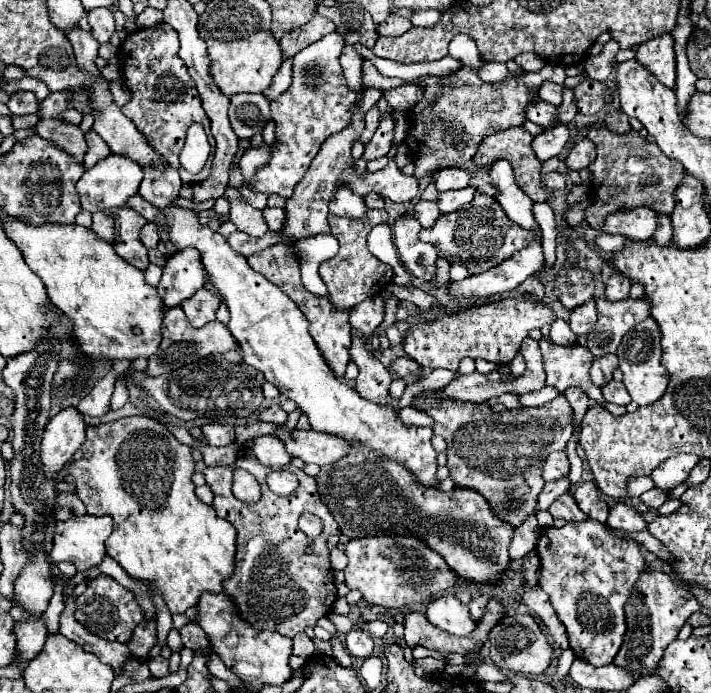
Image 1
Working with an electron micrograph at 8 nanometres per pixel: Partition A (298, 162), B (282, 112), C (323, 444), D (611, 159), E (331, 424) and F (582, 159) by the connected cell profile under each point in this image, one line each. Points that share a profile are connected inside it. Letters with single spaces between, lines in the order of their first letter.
A B
C
D
E
F

